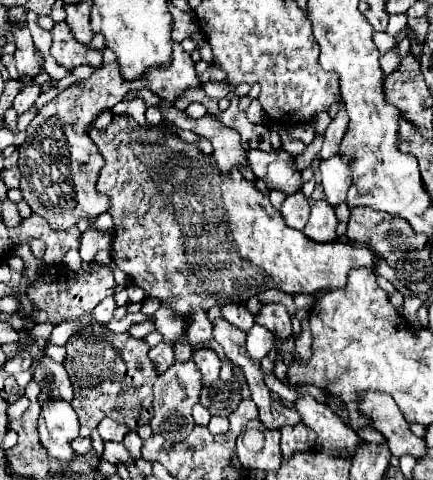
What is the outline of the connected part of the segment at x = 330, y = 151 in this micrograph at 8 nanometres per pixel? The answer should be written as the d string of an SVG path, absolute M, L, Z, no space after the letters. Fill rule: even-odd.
M344 105L340 106L338 115L332 119L330 127L326 129L326 135L324 135L324 145L322 145L322 151L320 151L320 159L328 159L328 157L334 157L338 155L338 145L346 133L346 127L349 124L349 117Z

